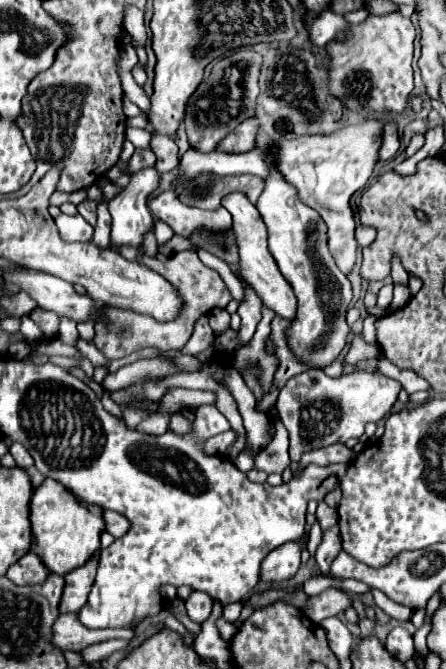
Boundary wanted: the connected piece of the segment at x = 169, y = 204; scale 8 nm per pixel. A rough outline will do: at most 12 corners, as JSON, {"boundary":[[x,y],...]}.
{"boundary":[[160,191],[148,207],[178,237],[194,231],[228,231],[230,213],[182,205],[174,191]]}

